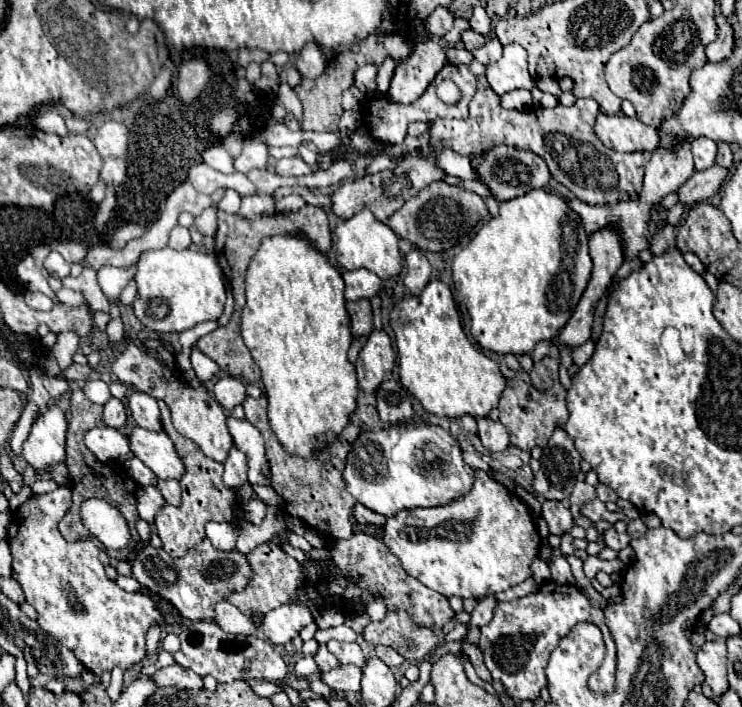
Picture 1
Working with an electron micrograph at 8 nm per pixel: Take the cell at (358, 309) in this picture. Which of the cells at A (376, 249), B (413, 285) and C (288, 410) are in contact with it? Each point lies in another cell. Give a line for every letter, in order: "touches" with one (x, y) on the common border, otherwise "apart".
A: apart
B: apart
C: touches (350, 320)

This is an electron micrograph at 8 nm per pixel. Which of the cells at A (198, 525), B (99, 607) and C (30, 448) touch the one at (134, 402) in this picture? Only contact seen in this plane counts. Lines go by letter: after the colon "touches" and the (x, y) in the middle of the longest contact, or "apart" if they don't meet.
A: touches (159, 414)
B: apart
C: apart

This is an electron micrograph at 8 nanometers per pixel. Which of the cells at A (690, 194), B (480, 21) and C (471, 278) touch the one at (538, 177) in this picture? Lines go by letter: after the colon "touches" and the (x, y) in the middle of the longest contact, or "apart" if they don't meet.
A: apart
B: apart
C: touches (522, 194)

